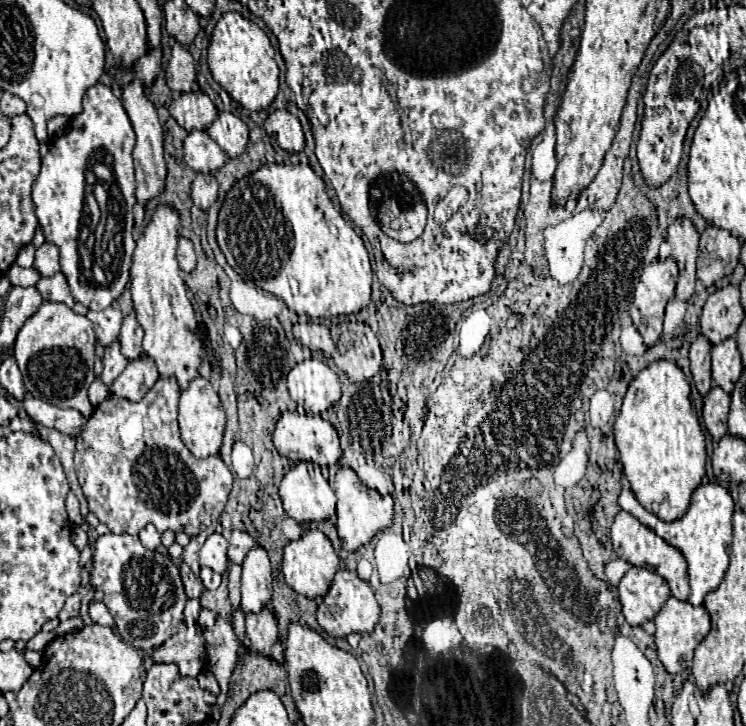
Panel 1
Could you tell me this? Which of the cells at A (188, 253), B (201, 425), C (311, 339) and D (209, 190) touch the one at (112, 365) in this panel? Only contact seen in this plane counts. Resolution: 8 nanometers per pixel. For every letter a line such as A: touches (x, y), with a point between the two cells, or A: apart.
A: apart
B: apart
C: apart
D: apart

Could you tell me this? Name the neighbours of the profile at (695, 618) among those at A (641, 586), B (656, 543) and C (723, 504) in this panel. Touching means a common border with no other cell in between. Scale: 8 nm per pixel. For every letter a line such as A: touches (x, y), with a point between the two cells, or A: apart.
A: touches (661, 607)
B: touches (678, 599)
C: touches (694, 605)

